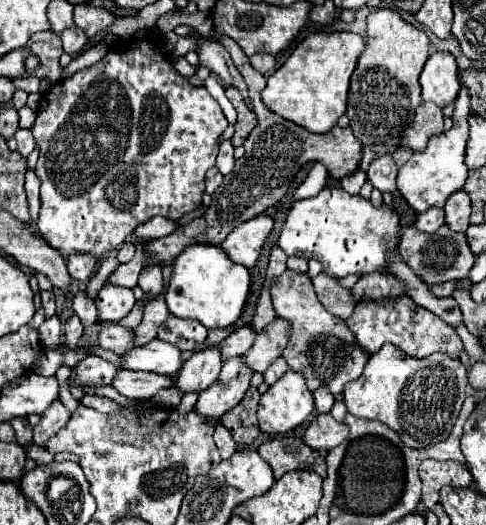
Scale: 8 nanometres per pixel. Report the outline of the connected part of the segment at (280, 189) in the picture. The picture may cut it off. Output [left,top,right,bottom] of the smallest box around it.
[147,35,361,261]

